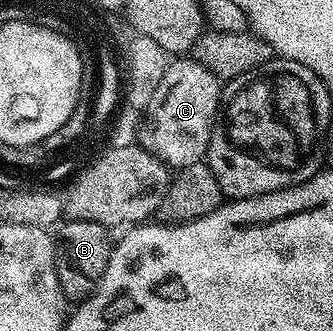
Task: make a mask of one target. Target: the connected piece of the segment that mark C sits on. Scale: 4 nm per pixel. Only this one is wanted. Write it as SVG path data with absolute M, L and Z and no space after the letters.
M175 58L164 73L164 81L152 93L152 101L144 108L146 120L142 123L140 146L170 169L203 162L218 118L222 89L220 80L197 59Z

